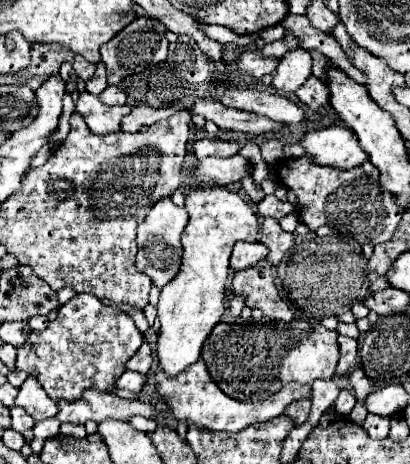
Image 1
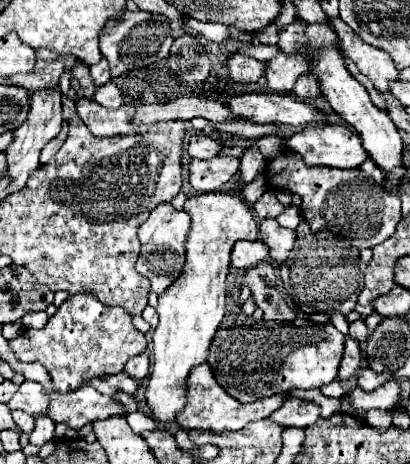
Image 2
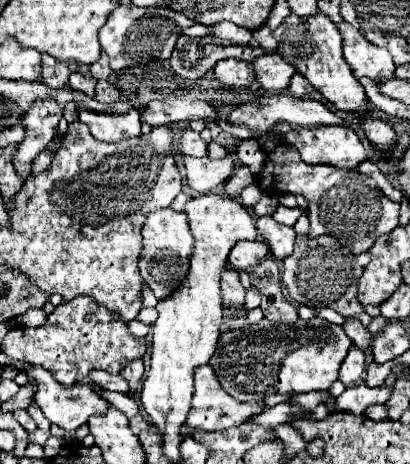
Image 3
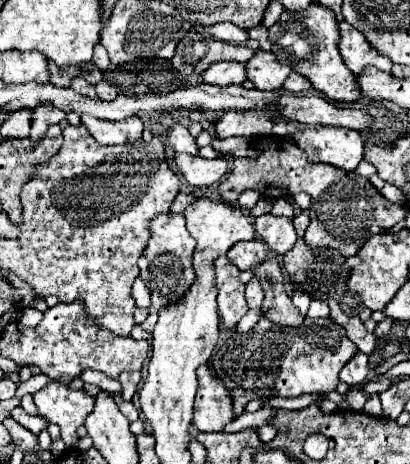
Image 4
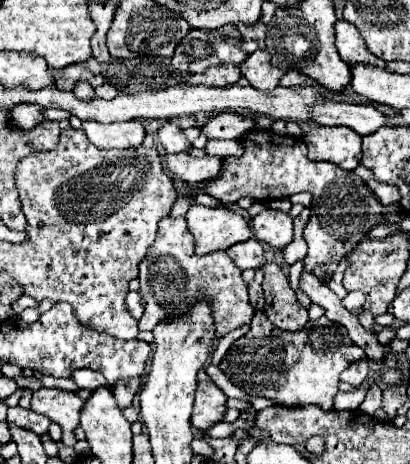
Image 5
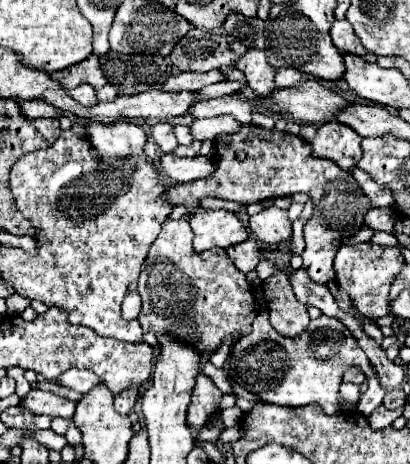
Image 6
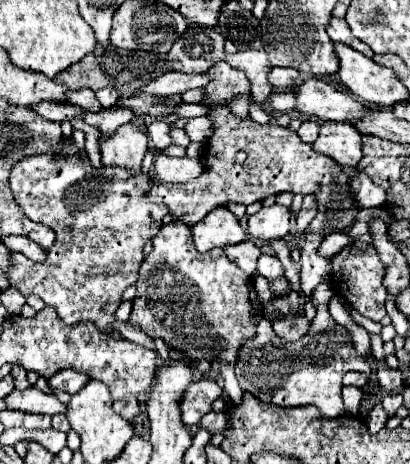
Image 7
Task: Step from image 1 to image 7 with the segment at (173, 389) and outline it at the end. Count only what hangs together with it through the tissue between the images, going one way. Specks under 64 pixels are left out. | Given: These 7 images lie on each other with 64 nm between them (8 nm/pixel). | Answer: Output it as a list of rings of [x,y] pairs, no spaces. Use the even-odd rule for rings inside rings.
[[[192,382],[180,400],[182,422],[192,426],[198,424],[200,418],[210,410],[210,404],[222,394],[222,388],[216,382]]]

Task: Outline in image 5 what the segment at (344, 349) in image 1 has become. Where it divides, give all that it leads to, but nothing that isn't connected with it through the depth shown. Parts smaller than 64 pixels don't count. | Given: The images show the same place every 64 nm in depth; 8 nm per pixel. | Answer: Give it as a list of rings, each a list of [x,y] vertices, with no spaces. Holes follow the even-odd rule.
[[[360,360],[360,362],[352,364],[350,368],[346,368],[340,378],[342,378],[342,382],[348,382],[348,384],[358,388],[358,386],[362,386],[366,382],[366,376],[368,376],[368,362]]]

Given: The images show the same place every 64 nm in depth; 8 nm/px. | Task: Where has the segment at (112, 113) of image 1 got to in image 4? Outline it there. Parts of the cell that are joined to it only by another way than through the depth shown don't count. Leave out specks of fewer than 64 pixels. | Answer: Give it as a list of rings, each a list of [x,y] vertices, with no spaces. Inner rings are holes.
[[[82,116],[82,124],[88,128],[90,136],[100,146],[114,146],[114,144],[128,144],[142,140],[142,120],[138,116],[130,116],[122,122],[108,122],[96,120],[92,116]]]

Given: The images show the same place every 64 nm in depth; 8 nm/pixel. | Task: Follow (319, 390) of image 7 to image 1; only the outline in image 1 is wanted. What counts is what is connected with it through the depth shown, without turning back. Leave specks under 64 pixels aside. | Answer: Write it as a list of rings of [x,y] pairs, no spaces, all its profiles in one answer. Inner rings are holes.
[[[220,322],[204,344],[202,360],[212,380],[230,398],[240,402],[260,402],[290,382],[312,386],[316,380],[332,380],[340,358],[338,332],[322,328],[318,322]]]

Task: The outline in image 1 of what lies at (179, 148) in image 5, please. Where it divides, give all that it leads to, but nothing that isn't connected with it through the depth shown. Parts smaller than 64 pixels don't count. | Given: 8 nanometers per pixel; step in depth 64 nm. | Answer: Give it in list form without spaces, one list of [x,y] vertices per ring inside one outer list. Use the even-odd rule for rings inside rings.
[[[202,138],[192,144],[194,156],[196,158],[206,158],[206,156],[232,156],[240,150],[238,142],[226,142],[220,138]]]

